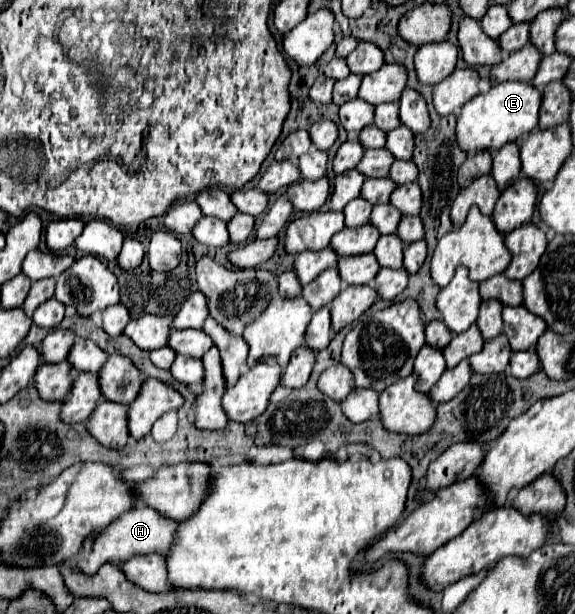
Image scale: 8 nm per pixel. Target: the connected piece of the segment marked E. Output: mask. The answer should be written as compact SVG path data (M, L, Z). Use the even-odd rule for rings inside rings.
M504 81L494 85L488 93L480 93L470 99L460 115L456 125L458 145L466 153L484 151L484 149L500 149L508 141L516 141L526 133L534 131L538 125L538 111L542 103L542 93L532 83L522 81Z

